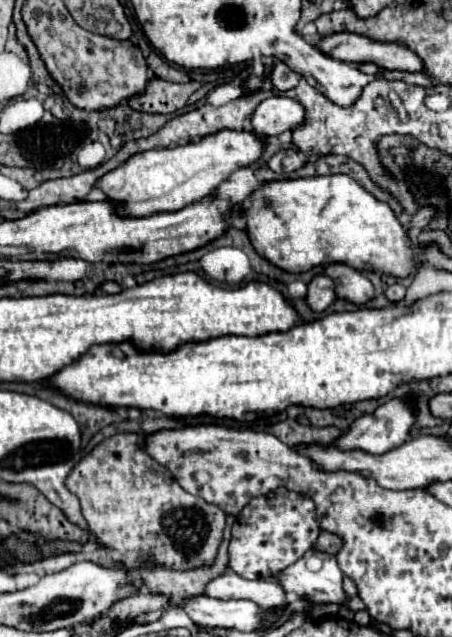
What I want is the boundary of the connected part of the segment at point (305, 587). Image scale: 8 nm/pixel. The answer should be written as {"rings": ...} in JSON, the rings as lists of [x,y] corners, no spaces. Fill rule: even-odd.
{"rings":[[[308,550],[296,564],[288,566],[280,574],[280,584],[286,592],[294,592],[306,596],[314,602],[324,604],[346,604],[348,596],[342,586],[342,570],[334,554],[326,554],[322,550]],[[316,556],[322,564],[314,572],[308,568],[308,558]]]}

